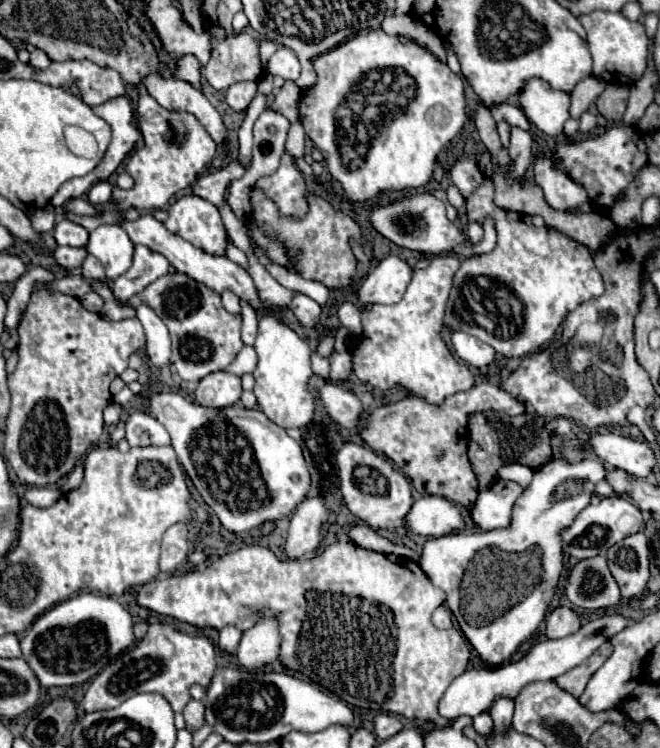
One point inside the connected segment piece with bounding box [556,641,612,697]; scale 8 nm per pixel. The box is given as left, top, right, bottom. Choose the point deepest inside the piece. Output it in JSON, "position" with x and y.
{"position":[574,681]}

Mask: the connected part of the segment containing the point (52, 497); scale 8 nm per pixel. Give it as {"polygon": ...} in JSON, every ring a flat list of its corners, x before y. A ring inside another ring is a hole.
{"polygon":[[34,487,34,489,26,489,24,493,26,501,34,507,50,507,60,499,60,495,62,491,58,487,42,487,42,489]]}

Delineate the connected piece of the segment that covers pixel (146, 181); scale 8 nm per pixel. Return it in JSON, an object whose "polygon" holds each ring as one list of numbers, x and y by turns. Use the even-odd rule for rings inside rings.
{"polygon":[[142,91,138,97,136,119,144,137,144,145,136,147,126,159,126,173,134,177,134,187,128,191,114,187,112,191,112,199,122,213,126,213,130,207,144,211,164,209,170,197,196,183,196,179,208,169,216,153,214,139,192,113,168,111,160,107,156,99,152,99,146,91]]}

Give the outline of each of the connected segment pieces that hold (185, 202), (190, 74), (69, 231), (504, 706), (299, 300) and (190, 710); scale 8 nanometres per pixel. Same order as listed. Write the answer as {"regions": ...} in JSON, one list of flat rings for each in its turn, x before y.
{"regions":[[[182,195,166,209,166,213,164,227,170,233,210,255,226,255,228,233,218,209,210,201,198,195]],[[184,55,182,59,176,61,176,69,172,73,176,79,182,79,186,83,190,83,194,89,202,91,202,83,200,83,200,63,196,57,192,55]],[[60,221,56,227,54,227,54,239,58,245,68,245,68,247,86,247,88,243,88,231,74,223,74,221]],[[498,699,490,707,490,715,494,719,494,725,508,727,512,723,512,715,514,715,514,701,512,699]],[[294,293,292,301,290,301,290,307,292,307,292,313,296,315,296,319,304,325,304,327,314,327,318,317,320,317,320,305,306,297,304,293]],[[192,699,186,709,184,709,184,719,186,719,186,729,196,731,204,725,204,703]]]}

